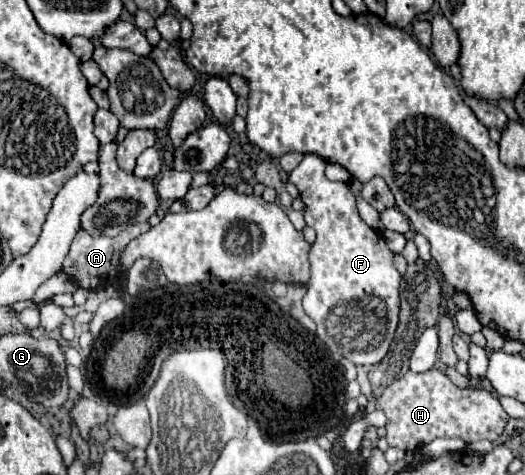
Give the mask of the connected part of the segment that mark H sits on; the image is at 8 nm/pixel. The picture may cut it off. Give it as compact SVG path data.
M441 370L423 374L407 372L395 380L379 398L387 417L386 432L389 446L411 452L435 438L463 438L467 444L487 438L495 442L509 420L501 404L485 390L461 390Z

